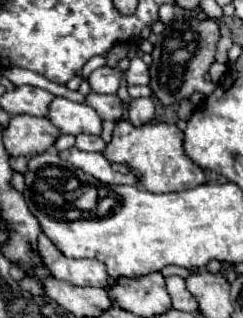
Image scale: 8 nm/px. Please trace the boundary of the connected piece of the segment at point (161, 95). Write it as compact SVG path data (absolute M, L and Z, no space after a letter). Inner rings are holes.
M184 18L170 22L158 36L158 44L152 52L152 66L150 66L150 90L152 96L158 98L162 106L178 104L186 98L190 98L194 92L202 92L204 96L210 96L216 88L214 82L206 82L204 74L208 72L210 64L214 62L216 42L220 38L218 22L214 20L198 20L198 18Z

